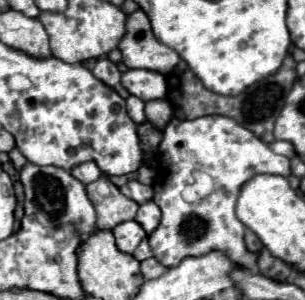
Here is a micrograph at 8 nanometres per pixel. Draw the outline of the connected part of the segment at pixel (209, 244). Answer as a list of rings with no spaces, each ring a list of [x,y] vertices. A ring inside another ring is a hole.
[[[203,116],[195,120],[173,118],[163,132],[155,160],[159,162],[155,178],[155,202],[161,208],[161,222],[155,232],[147,236],[153,258],[169,268],[187,256],[203,256],[211,250],[221,250],[233,262],[255,268],[257,258],[251,258],[251,252],[245,246],[245,228],[235,216],[235,202],[241,184],[255,174],[289,176],[289,158],[273,154],[271,148],[253,132],[227,116]],[[195,170],[207,172],[213,178],[215,192],[211,192],[209,198],[199,204],[189,204],[183,200],[181,190],[187,186],[187,180],[191,180],[189,176]]]

